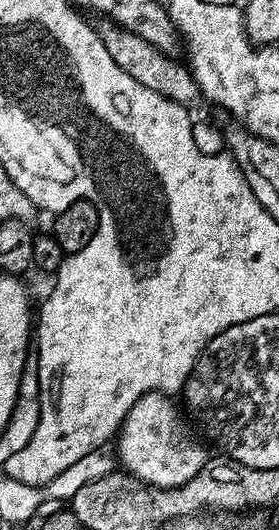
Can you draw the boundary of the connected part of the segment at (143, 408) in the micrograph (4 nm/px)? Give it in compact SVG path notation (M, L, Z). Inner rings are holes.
M151 391L143 395L126 413L124 423L121 425L118 438L114 443L119 466L127 474L148 483L151 487L181 487L186 485L186 481L190 481L190 477L194 477L194 473L198 473L204 468L206 458L205 444L200 439L201 444L196 440L196 437L198 438L197 432L195 430L192 432L188 428L189 420L187 418L184 420L180 416L179 409L168 399L171 398L159 391Z

